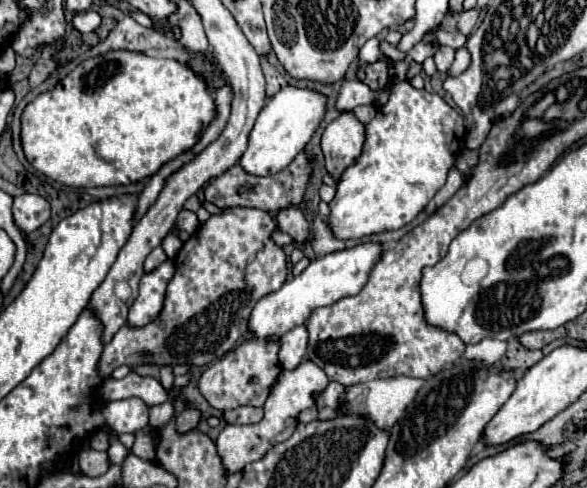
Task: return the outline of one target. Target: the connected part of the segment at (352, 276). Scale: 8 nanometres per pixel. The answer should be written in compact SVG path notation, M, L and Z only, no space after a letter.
M364 242L364 244L356 244L352 248L346 248L346 250L338 250L338 252L314 258L304 272L300 272L292 280L284 282L284 286L280 290L264 296L254 306L252 316L250 316L250 332L254 336L274 340L274 338L286 334L288 330L292 330L294 326L304 324L308 314L312 314L312 310L316 310L318 306L330 306L346 296L358 294L364 288L364 284L368 282L368 276L370 276L374 264L380 260L380 254L382 254L380 244Z

